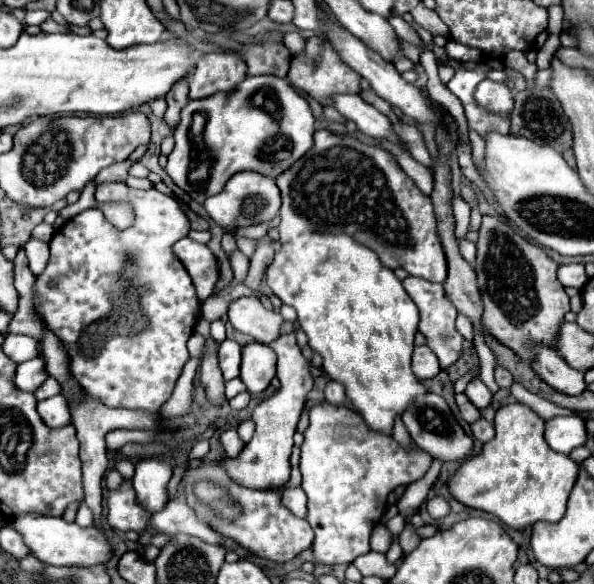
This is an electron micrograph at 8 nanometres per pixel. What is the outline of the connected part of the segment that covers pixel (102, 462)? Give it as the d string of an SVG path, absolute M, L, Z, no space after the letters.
M84 398L78 404L70 404L72 412L72 424L78 430L78 440L80 440L80 460L82 460L82 476L84 476L84 504L94 512L94 526L102 530L100 518L102 518L102 492L104 492L104 476L106 470L110 468L108 458L106 458L106 444L104 436L110 430L116 428L156 428L158 426L158 416L156 414L146 414L138 410L122 410L122 408L108 408L102 406L102 402L96 402L92 398Z

